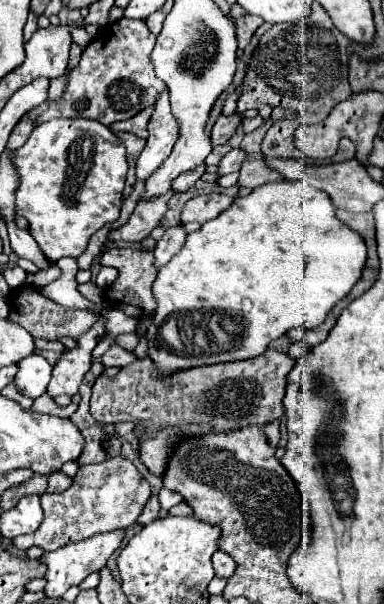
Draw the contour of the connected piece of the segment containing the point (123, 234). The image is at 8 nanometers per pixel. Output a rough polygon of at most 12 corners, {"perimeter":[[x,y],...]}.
{"perimeter":[[173,192],[141,200],[111,240],[139,242],[151,234]]}

